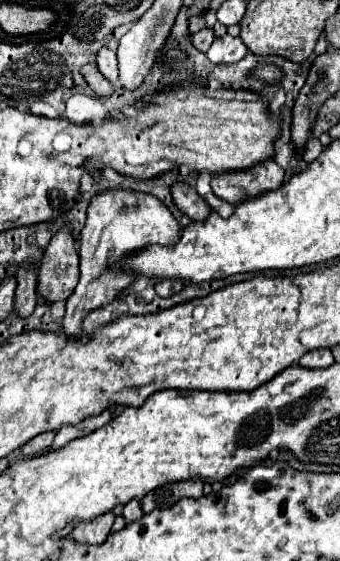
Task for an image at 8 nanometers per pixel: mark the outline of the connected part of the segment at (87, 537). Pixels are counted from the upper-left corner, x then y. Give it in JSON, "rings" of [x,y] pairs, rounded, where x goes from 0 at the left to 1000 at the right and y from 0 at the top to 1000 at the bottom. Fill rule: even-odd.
{"rings":[[[312,914],[300,922],[282,922],[276,929],[253,929],[253,932],[229,932],[212,947],[212,961],[224,968],[259,968],[259,971],[294,971],[312,964],[324,939],[335,932],[335,914]]]}

